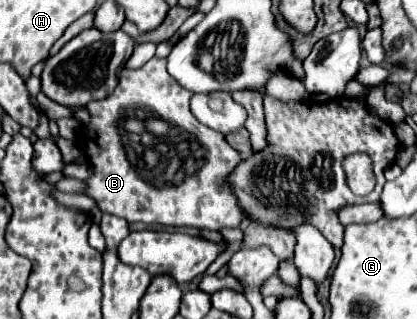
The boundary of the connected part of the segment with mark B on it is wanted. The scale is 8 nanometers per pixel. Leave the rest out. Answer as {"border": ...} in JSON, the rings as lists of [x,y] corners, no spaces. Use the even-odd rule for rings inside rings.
{"border":[[[153,57],[151,61],[147,61],[141,69],[123,69],[121,71],[121,77],[119,77],[119,83],[115,87],[115,91],[107,97],[107,99],[101,99],[101,101],[91,101],[87,105],[89,113],[91,113],[91,123],[83,129],[79,127],[77,131],[77,143],[81,145],[81,149],[85,149],[85,153],[89,155],[89,161],[95,169],[95,173],[87,179],[87,195],[91,195],[99,209],[103,213],[111,213],[111,215],[119,215],[127,221],[143,221],[143,223],[161,223],[161,225],[173,225],[173,227],[197,227],[197,229],[209,229],[209,231],[219,231],[223,227],[239,227],[241,221],[243,221],[243,209],[239,207],[239,201],[235,199],[235,193],[231,191],[231,183],[229,183],[229,175],[231,171],[243,161],[241,153],[235,151],[227,141],[225,141],[225,135],[219,135],[217,131],[211,131],[209,127],[203,127],[195,115],[191,115],[191,107],[189,107],[189,101],[191,101],[191,91],[187,91],[185,87],[181,87],[167,71],[167,65],[165,65],[165,59],[157,59]],[[151,121],[163,121],[167,123],[169,131],[165,135],[157,135],[153,133],[151,129]]]}

